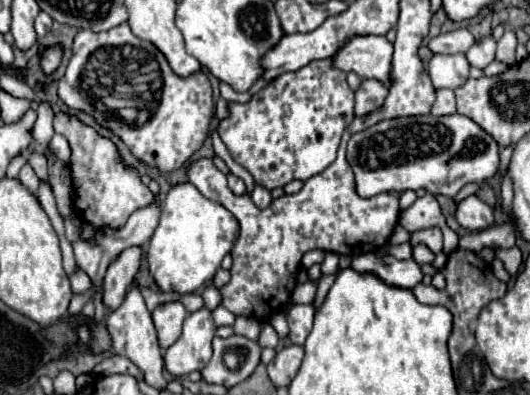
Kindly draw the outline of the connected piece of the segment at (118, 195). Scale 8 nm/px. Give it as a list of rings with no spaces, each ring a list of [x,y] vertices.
[[[63,111],[55,115],[53,125],[55,133],[63,135],[71,147],[71,159],[67,167],[75,187],[75,213],[81,221],[91,223],[95,229],[121,229],[129,215],[137,211],[137,207],[145,207],[145,203],[153,201],[153,193],[141,183],[137,169],[123,163],[123,157],[111,139],[101,137],[77,115],[67,115]]]

